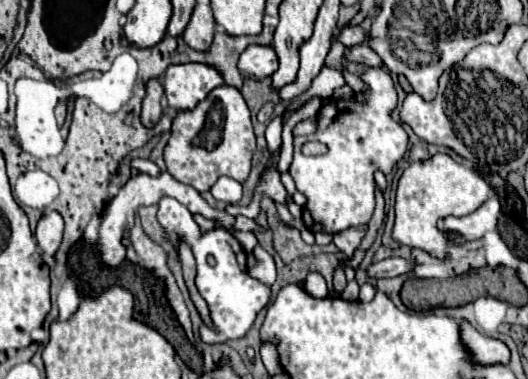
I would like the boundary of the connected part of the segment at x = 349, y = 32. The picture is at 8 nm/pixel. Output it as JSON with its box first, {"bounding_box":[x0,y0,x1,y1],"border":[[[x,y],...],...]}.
{"bounding_box":[334,24,366,46],"border":[[[344,24],[342,30],[338,30],[334,34],[334,42],[342,42],[344,46],[354,46],[360,44],[366,38],[364,30],[360,26],[352,26],[352,24]]]}

